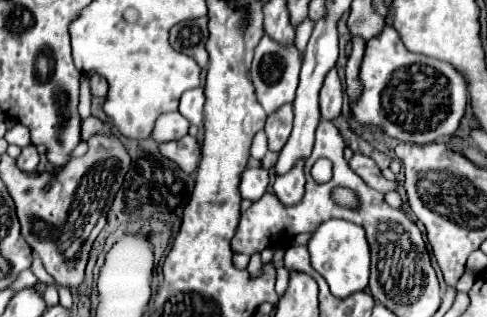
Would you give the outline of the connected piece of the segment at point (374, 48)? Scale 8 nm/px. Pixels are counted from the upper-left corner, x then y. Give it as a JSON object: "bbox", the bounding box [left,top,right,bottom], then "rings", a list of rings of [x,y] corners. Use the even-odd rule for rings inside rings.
{"bbox":[349,26,467,144],"rings":[[[391,26],[365,40],[359,80],[363,82],[363,92],[357,100],[349,100],[353,118],[361,126],[377,126],[401,142],[429,144],[439,138],[451,138],[465,114],[467,90],[457,70],[435,58],[409,52]]]}

